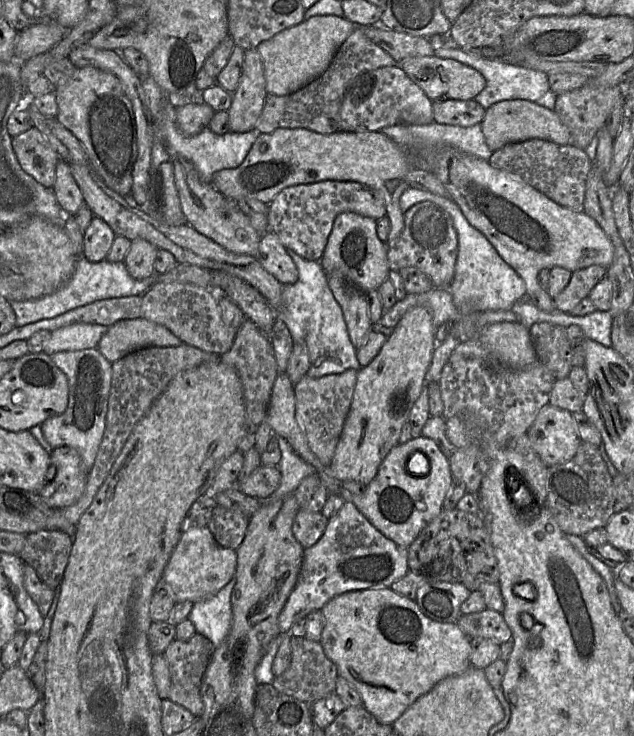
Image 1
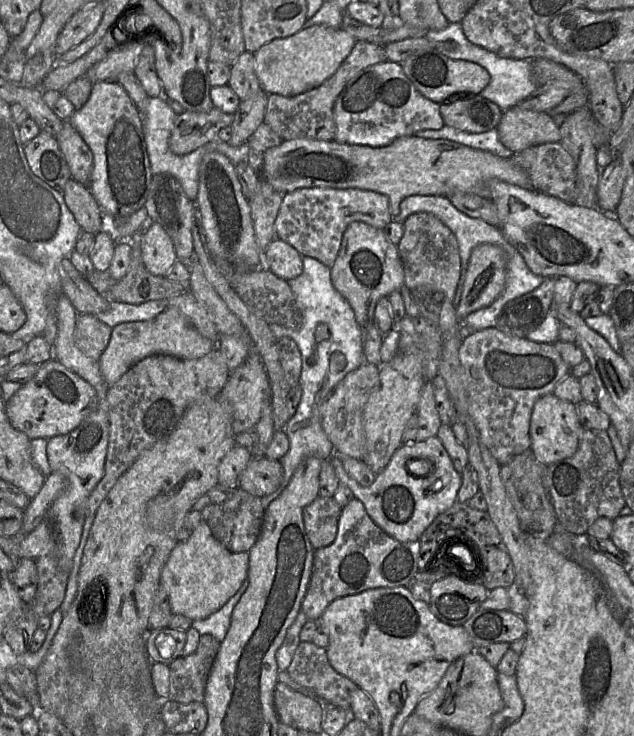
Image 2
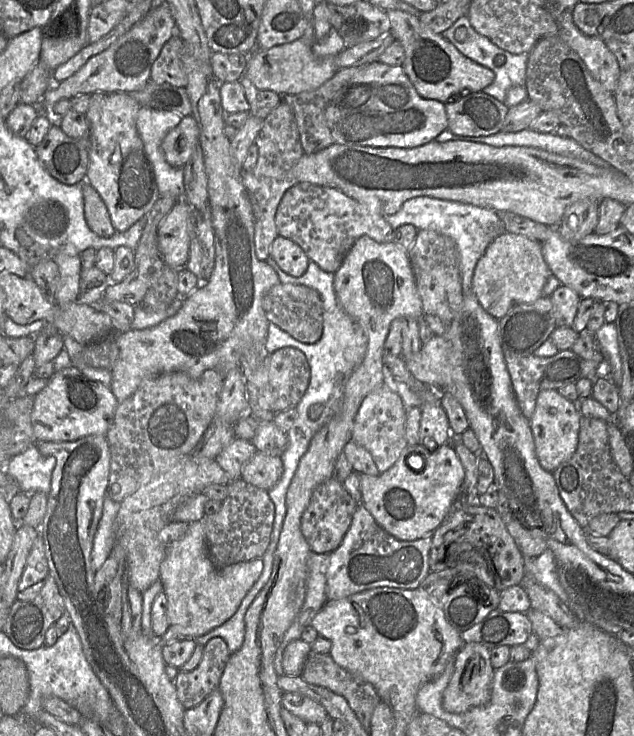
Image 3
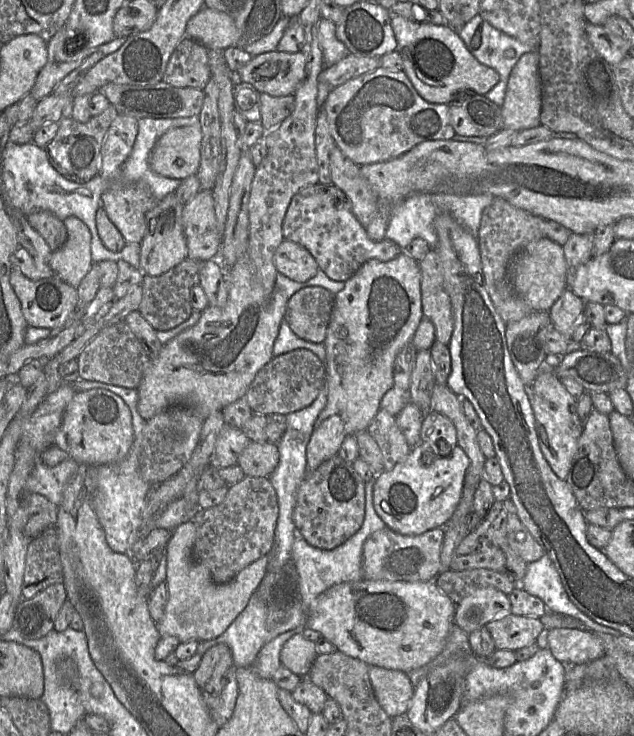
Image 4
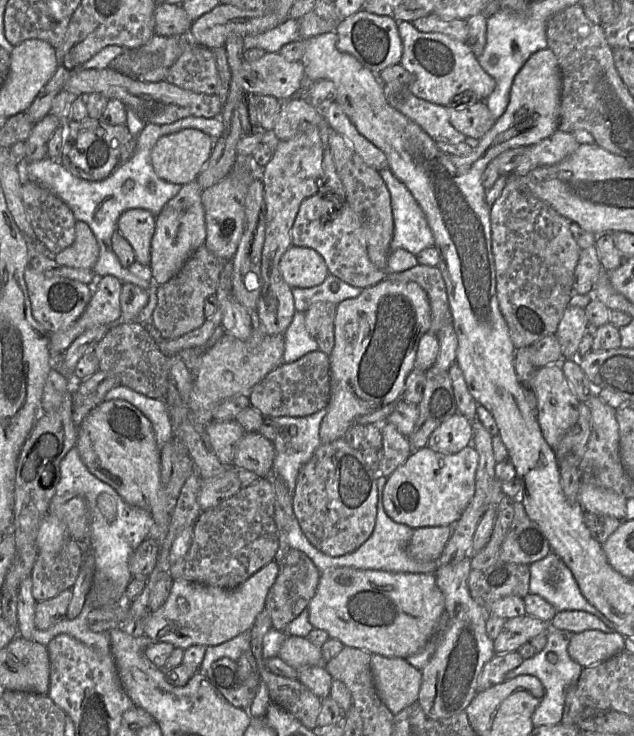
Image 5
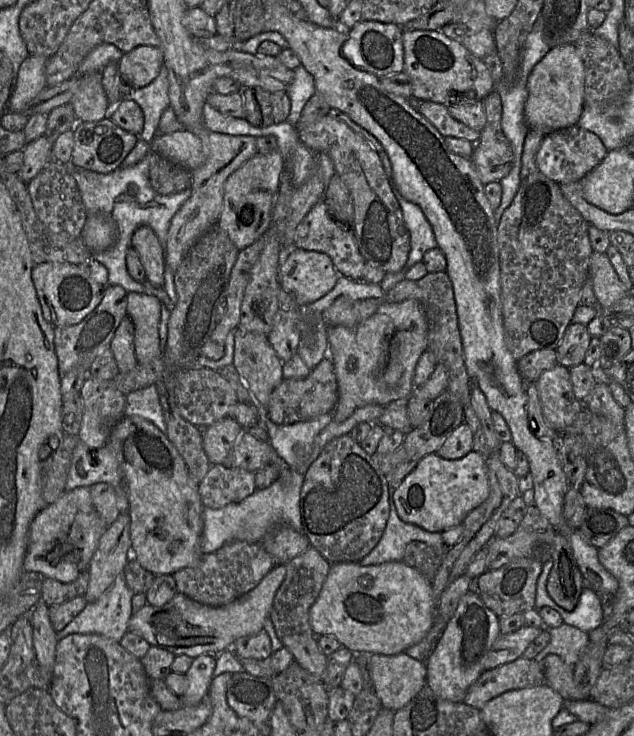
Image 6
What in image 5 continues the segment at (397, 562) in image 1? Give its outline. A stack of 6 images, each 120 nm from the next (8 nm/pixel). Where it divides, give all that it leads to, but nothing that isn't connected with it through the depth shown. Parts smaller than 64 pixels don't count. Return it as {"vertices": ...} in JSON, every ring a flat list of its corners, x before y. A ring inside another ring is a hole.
{"vertices":[[452,525,414,529,407,554,419,561,438,561,451,534]]}

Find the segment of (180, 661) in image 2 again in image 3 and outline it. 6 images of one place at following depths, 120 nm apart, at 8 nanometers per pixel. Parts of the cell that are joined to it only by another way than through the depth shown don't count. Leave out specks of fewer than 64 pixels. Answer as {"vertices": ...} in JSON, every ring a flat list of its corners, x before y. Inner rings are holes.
{"vertices":[[215,637,204,646,202,659,195,669,175,671,177,697,185,709,196,707,218,688,230,655,225,640]]}

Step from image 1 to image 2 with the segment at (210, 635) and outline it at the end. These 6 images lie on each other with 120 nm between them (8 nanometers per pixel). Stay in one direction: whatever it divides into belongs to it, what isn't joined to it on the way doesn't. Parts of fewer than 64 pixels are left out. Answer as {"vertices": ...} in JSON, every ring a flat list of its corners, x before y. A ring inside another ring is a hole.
{"vertices":[[247,579,240,589,215,613,205,619,192,621,192,627,201,635,211,635,222,642,231,624,231,617,235,605,248,587]]}

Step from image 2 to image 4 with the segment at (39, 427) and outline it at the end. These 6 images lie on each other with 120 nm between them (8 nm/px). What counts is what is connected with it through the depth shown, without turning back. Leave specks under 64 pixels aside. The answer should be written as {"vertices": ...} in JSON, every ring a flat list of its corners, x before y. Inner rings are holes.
{"vertices":[[105,389,77,390,66,405,53,444,79,464,102,466,124,459,134,441,132,414,124,400]]}

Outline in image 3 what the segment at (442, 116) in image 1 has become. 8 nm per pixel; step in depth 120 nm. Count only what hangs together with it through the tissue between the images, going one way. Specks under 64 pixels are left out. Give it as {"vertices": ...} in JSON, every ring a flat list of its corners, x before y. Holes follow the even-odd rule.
{"vertices":[[484,92,469,93,445,105,448,130,469,137,490,136,502,131,509,110]]}

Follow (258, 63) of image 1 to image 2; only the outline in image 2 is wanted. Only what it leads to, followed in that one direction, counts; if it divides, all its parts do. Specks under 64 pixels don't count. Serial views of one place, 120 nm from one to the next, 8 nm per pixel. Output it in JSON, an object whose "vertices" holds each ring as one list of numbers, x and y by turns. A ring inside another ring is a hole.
{"vertices":[[261,90,255,96,241,100,234,113,230,144,239,146,246,143,255,130,263,123,267,108,268,94]]}

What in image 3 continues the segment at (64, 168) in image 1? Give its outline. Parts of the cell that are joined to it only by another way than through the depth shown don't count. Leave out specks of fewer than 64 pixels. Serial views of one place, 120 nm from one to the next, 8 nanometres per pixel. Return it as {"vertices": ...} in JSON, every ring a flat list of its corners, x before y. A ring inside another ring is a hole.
{"vertices":[[87,182,82,183,84,216,90,229,102,238,116,233,108,209,96,190]]}

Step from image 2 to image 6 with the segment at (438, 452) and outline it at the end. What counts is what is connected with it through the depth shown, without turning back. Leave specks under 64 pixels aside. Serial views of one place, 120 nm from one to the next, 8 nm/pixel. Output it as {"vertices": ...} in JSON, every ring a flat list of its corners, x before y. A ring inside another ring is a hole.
{"vertices":[[474,450,461,459,446,460,436,453,425,456,394,489,393,500,399,518,426,531,442,533,462,523,489,494,485,457]]}

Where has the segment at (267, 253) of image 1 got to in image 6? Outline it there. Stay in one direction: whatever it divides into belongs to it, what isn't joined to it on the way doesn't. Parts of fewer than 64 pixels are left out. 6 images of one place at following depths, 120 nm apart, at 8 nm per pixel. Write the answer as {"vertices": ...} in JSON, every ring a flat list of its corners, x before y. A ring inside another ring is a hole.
{"vertices":[[292,248,280,265,281,288,299,306,308,306,331,291,340,274,322,252]]}

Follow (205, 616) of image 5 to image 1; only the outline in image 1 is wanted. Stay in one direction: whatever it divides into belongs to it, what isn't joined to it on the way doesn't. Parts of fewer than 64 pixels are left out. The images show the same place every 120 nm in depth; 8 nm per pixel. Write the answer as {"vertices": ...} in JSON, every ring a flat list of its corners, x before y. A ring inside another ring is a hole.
{"vertices":[[192,527,183,531,164,569,162,579,177,602,193,603,218,593,234,577,237,565,236,550,220,546,208,527]]}

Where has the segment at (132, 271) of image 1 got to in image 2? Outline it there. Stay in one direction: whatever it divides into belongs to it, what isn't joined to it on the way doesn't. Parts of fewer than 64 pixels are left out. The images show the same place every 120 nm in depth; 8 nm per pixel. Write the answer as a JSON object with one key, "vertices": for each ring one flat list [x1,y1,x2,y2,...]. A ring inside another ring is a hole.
{"vertices":[[158,223,151,224,139,237,138,243,145,268,155,276,166,277,168,270,178,260,173,242,163,227]]}

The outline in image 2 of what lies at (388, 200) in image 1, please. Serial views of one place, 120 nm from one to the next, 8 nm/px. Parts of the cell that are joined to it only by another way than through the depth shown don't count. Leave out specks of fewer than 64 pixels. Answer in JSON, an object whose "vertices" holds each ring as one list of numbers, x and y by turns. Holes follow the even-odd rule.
{"vertices":[[414,135,396,138,384,147,342,144,335,140,322,141,308,138,284,140,279,146,269,148,265,152,260,178,281,193,309,187,358,188,379,192,388,196,389,212,393,217,399,215,400,204,408,196,448,197,455,192,481,194,482,185,492,179,535,190,526,171,511,158,503,158,491,152,470,148,447,139,433,140]]}

